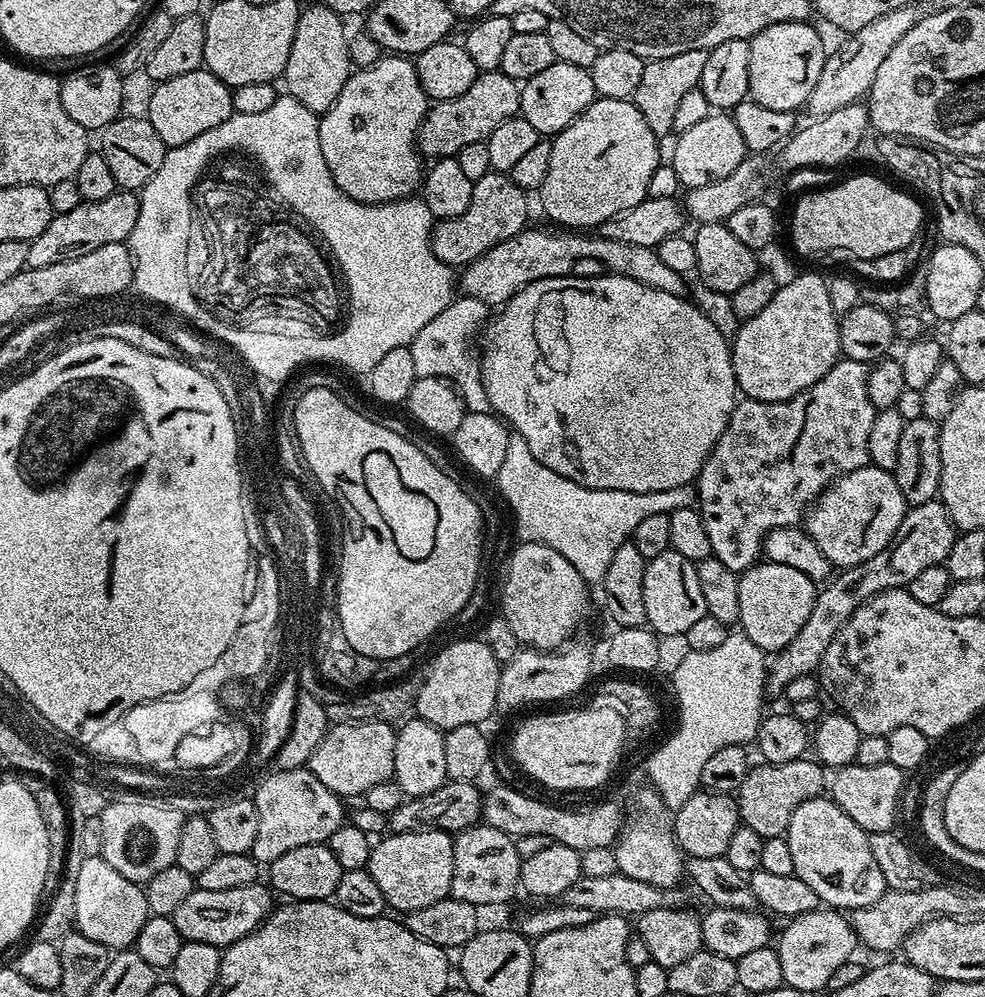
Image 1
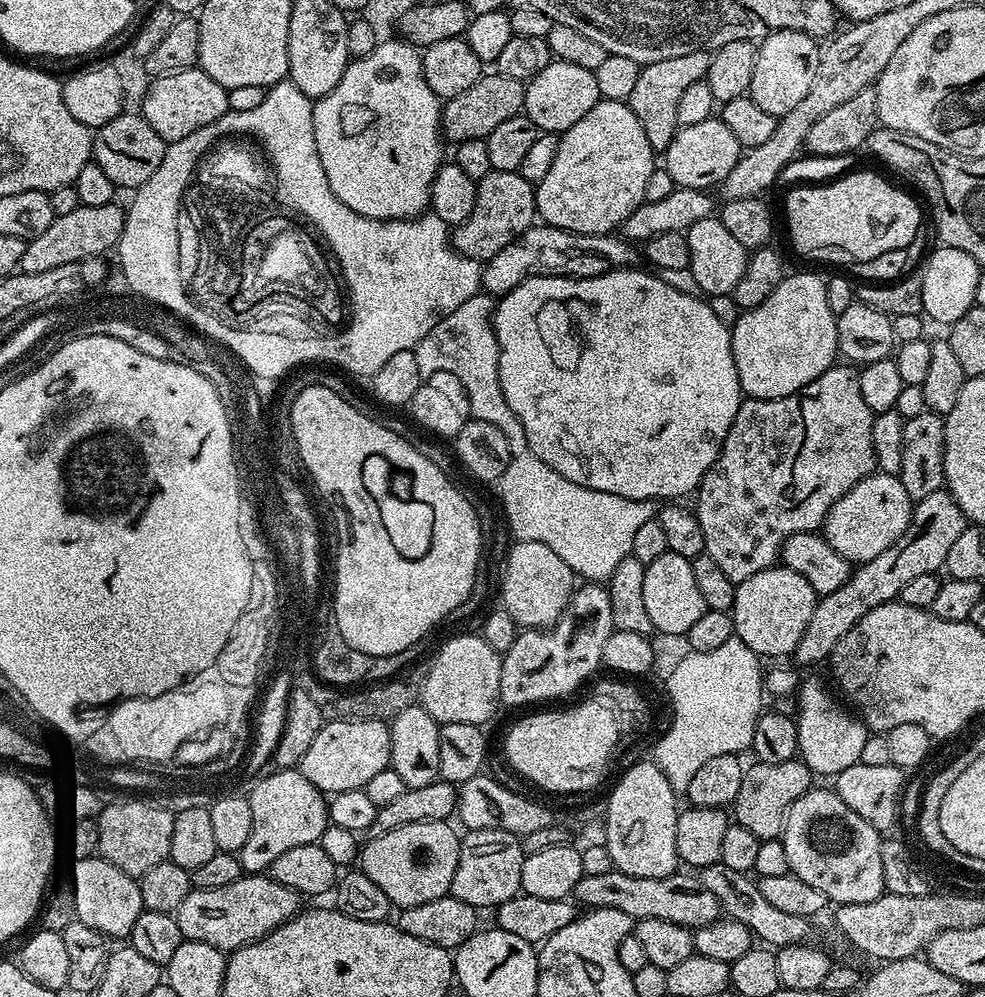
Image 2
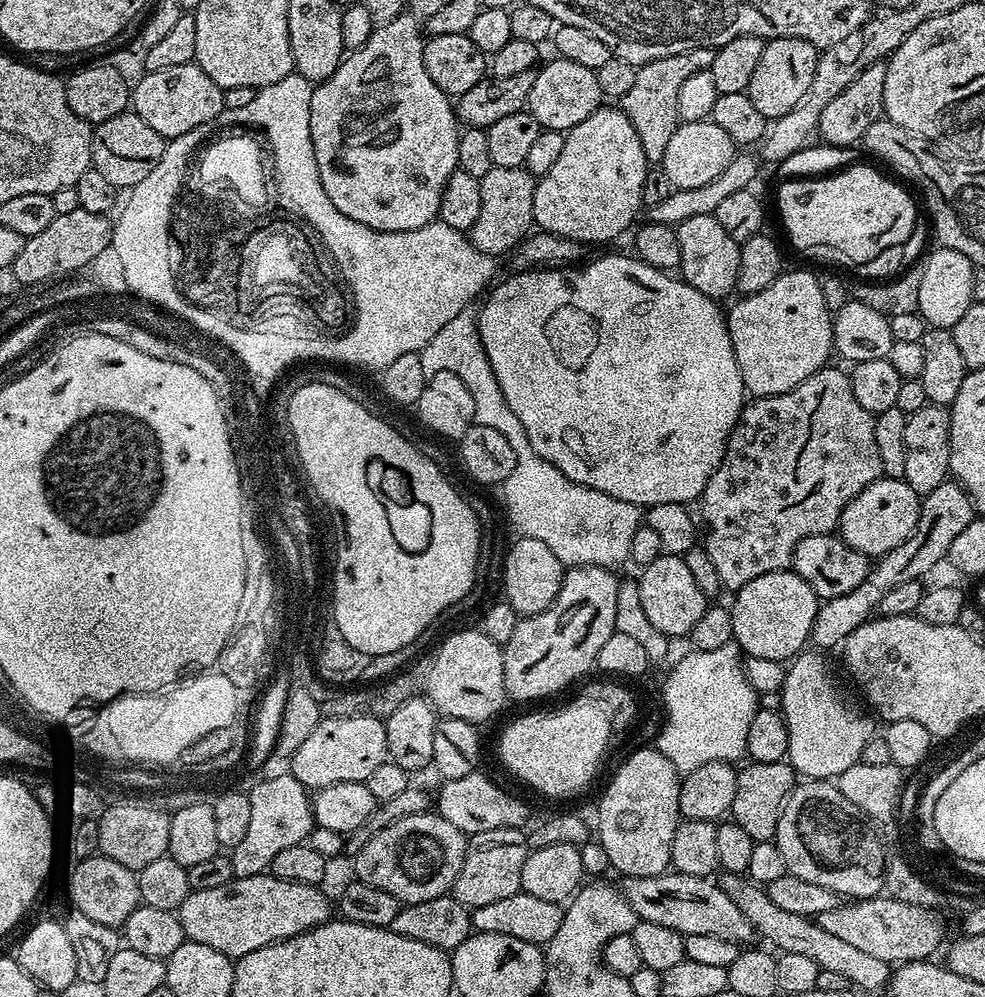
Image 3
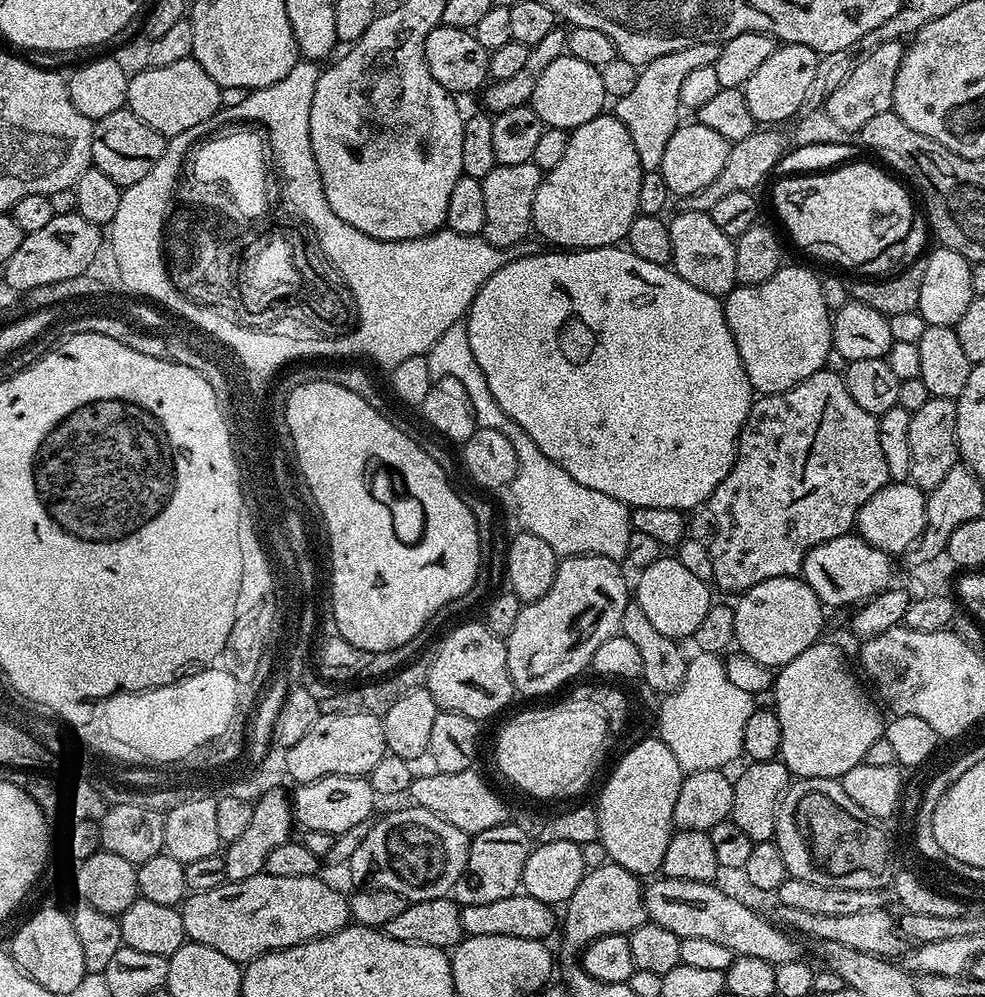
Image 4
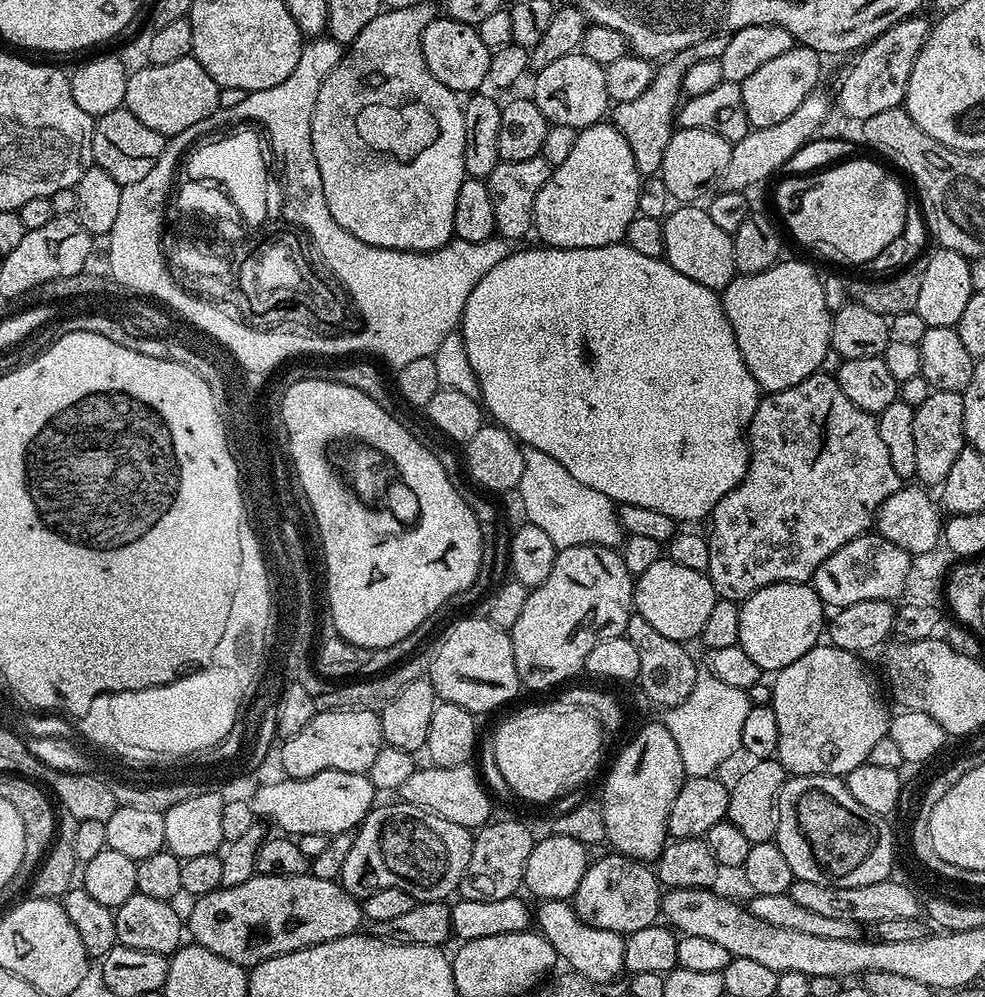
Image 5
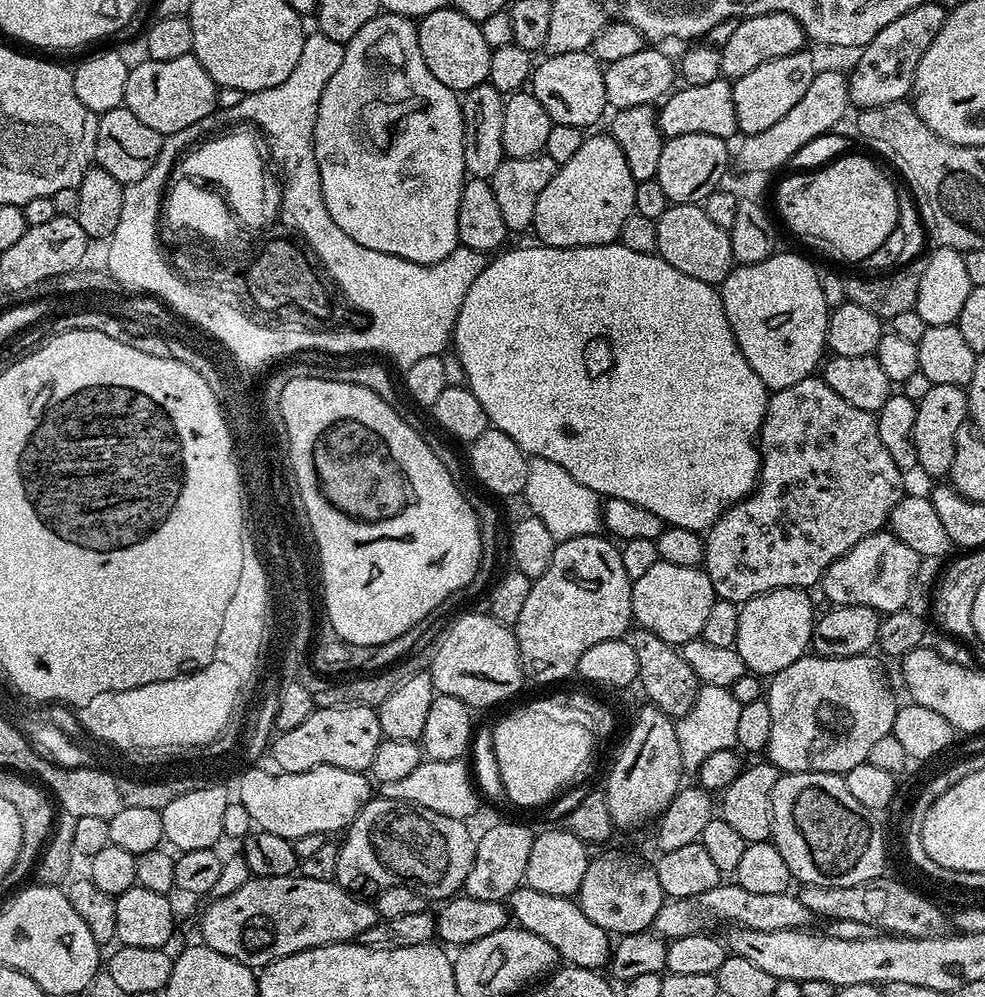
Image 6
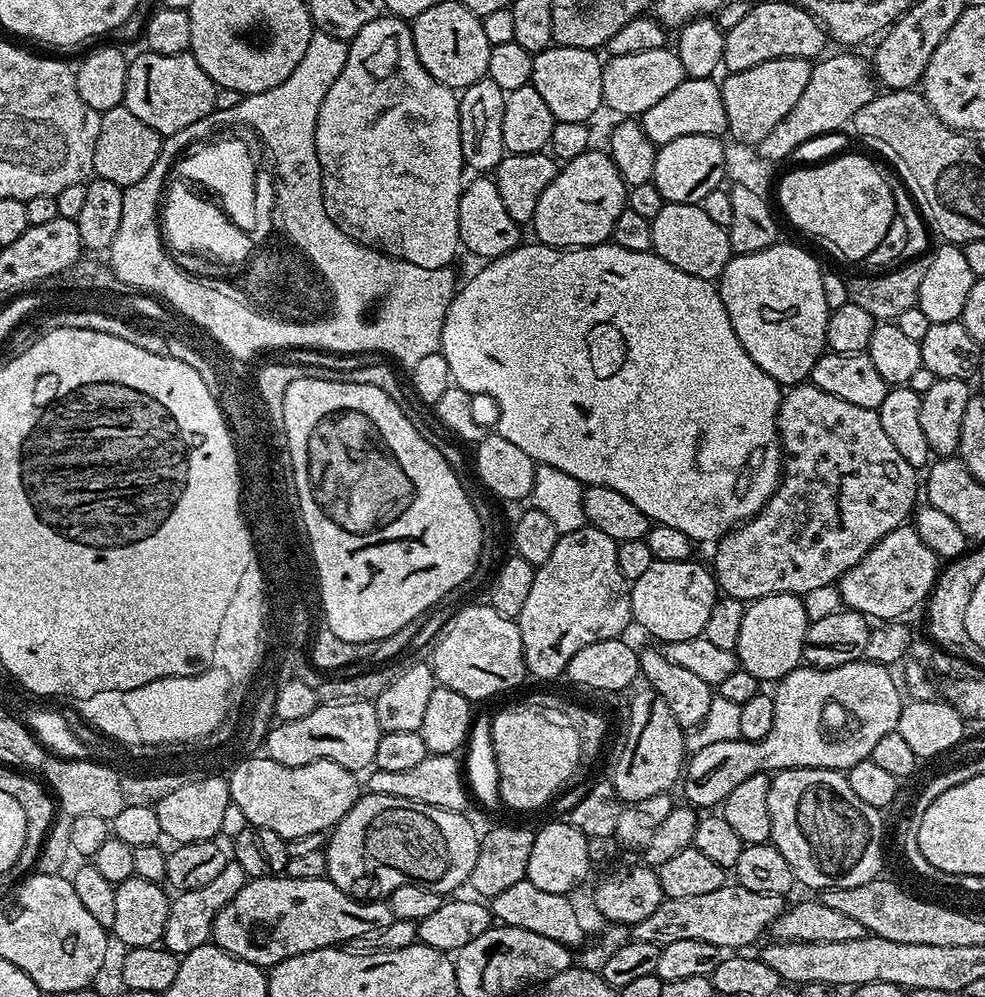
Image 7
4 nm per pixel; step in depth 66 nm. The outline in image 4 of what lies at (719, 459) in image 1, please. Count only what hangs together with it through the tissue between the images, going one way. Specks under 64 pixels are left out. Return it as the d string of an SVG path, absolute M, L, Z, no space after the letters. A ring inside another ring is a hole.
M821 370L810 374L810 378L798 382L793 388L788 388L784 392L764 394L753 399L752 408L748 411L748 417L740 431L740 437L736 439L734 466L730 470L730 474L726 474L726 478L722 478L722 482L718 482L714 494L708 499L706 505L706 511L712 515L712 540L707 541L712 563L711 583L717 589L720 587L724 592L742 594L747 588L758 586L758 582L766 582L766 578L799 577L803 573L804 559L808 551L830 538L849 535L853 531L861 506L874 494L878 494L878 490L882 490L890 483L886 470L886 458L882 458L882 445L878 443L877 417L862 410L862 406L858 406L858 402L854 402L854 398L850 398L850 390L846 390L844 377L839 371L828 371Z

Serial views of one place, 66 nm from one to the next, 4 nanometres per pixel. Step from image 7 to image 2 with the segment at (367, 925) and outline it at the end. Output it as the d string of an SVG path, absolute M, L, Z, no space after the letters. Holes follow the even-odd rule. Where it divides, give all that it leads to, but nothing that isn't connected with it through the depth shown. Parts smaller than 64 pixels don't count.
M242 874L230 882L230 886L215 890L193 888L186 898L182 898L182 906L176 908L174 915L185 940L206 942L206 946L214 946L220 952L231 954L242 946L261 940L295 916L301 908L302 900L297 892L282 886L271 875Z

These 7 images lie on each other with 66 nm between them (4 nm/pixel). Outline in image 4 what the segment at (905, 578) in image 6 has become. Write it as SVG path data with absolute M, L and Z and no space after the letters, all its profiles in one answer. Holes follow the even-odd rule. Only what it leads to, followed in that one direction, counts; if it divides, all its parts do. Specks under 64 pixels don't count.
M849 534L830 538L811 548L804 559L802 578L810 590L814 590L821 604L829 609L844 608L847 604L856 606L878 595L893 583L892 560L889 553L870 546L870 542L858 534Z

